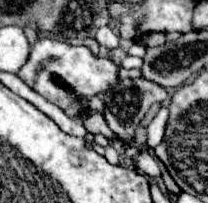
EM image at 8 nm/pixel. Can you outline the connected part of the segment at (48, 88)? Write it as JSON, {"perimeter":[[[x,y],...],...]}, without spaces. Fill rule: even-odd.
{"perimeter":[[[42,38],[32,46],[30,58],[28,62],[20,68],[18,76],[30,86],[34,88],[38,94],[42,94],[46,100],[50,100],[52,104],[56,104],[58,108],[62,108],[68,116],[76,118],[82,108],[88,106],[90,98],[102,90],[108,90],[116,78],[118,78],[119,68],[140,69],[142,67],[142,58],[135,56],[126,56],[119,66],[116,66],[112,60],[108,58],[100,58],[100,56],[92,56],[90,50],[86,46],[70,46],[66,42],[58,42],[58,40],[50,40],[50,38]],[[56,80],[62,80],[68,88],[62,88]]]}

